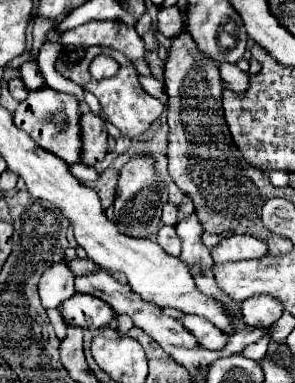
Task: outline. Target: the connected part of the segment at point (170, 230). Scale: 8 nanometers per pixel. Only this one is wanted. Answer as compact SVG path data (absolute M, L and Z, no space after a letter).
M162 225L160 231L158 231L158 243L160 243L160 247L162 247L166 253L170 253L170 255L174 255L174 257L180 255L182 243L180 243L180 237L176 235L176 227Z

